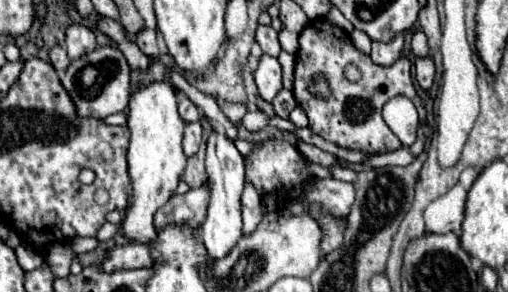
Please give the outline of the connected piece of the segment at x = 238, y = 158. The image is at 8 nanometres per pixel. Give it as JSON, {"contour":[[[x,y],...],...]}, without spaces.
{"contour":[[[218,132],[210,134],[208,150],[206,150],[206,170],[208,170],[208,182],[212,188],[212,196],[210,196],[208,216],[200,230],[202,230],[202,242],[204,242],[206,252],[214,260],[220,260],[234,248],[234,244],[242,236],[240,196],[244,190],[244,158],[234,148],[232,140],[226,138],[224,134],[218,134]]]}

